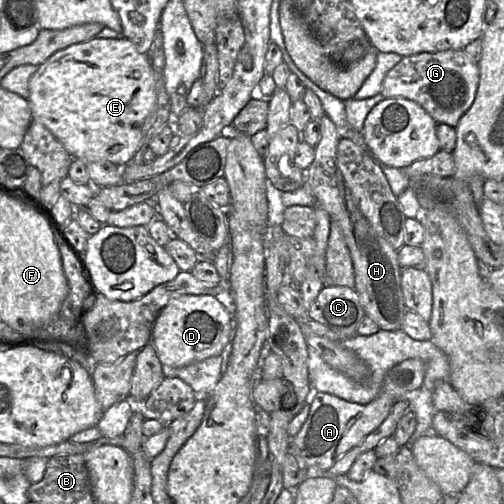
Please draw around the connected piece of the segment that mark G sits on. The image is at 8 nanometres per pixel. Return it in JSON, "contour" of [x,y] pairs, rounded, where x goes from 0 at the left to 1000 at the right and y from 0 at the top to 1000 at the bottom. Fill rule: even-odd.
{"contour":[[[919,97],[881,99],[865,105],[831,105],[800,113],[768,143],[758,163],[756,187],[762,194],[806,194],[829,204],[867,246],[887,246],[905,254],[913,234],[940,202],[950,165],[948,123]]]}

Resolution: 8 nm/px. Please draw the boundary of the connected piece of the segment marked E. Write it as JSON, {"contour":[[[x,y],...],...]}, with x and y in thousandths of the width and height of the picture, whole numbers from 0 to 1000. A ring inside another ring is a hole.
{"contour":[[[187,73],[175,81],[117,99],[83,125],[58,157],[58,192],[54,200],[62,214],[63,236],[83,244],[113,274],[145,315],[159,315],[169,321],[212,317],[244,331],[262,319],[288,268],[288,260],[296,256],[296,232],[310,208],[308,143],[296,111],[278,105],[258,79],[246,73],[232,77],[196,77]]]}

